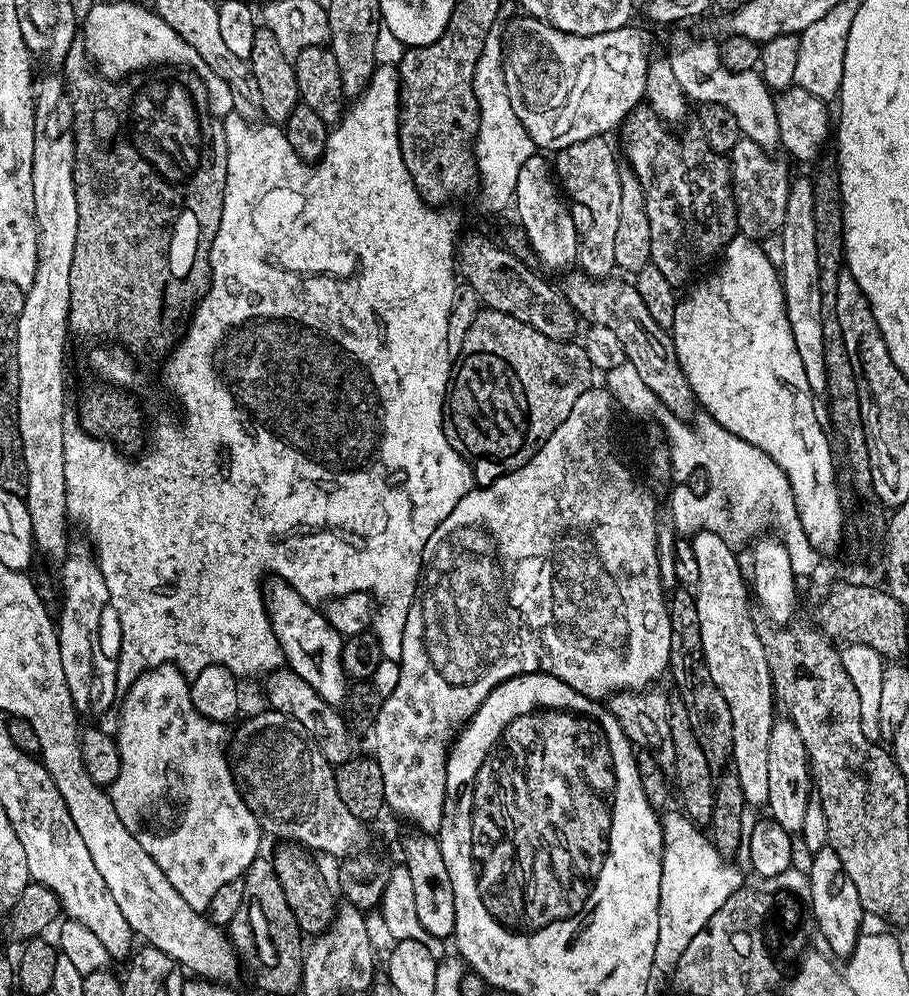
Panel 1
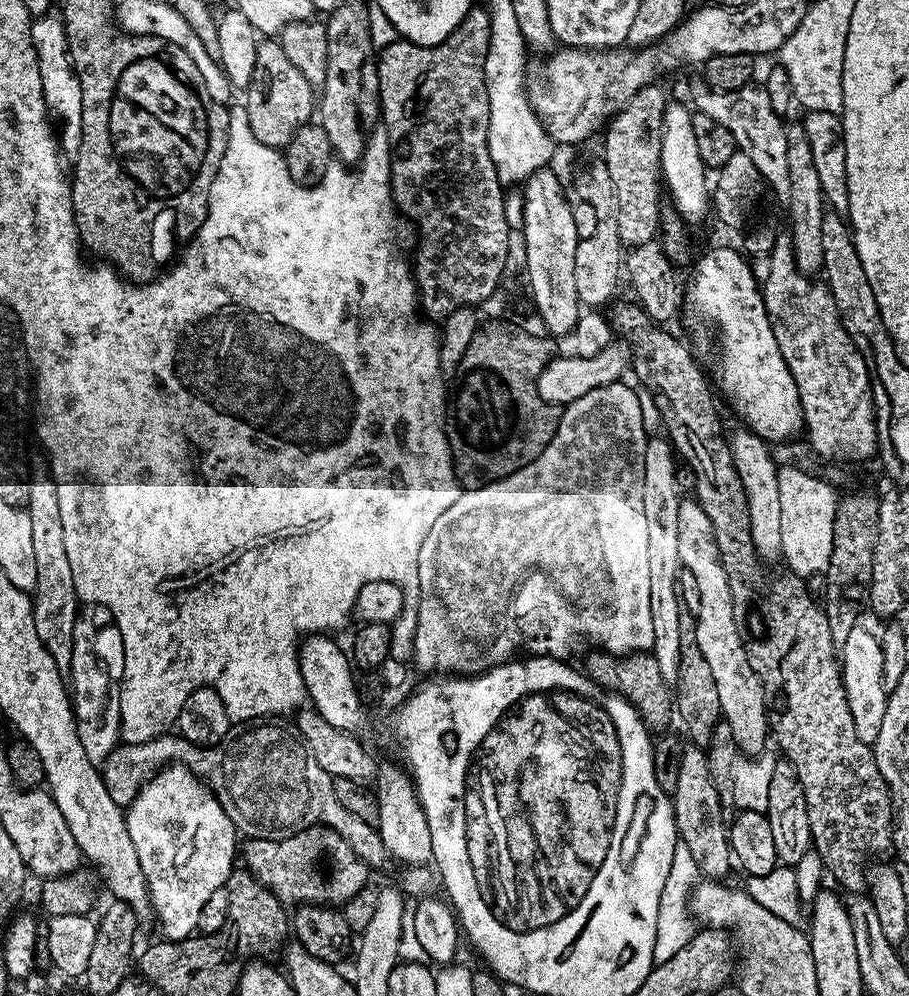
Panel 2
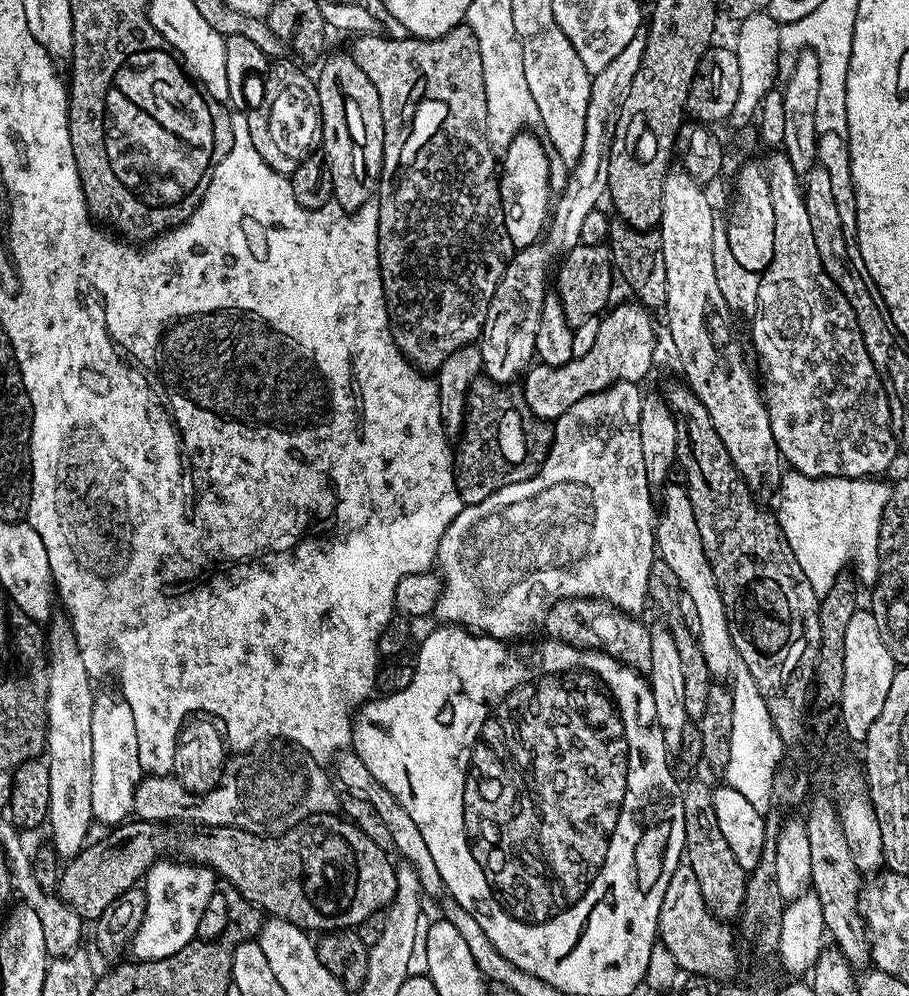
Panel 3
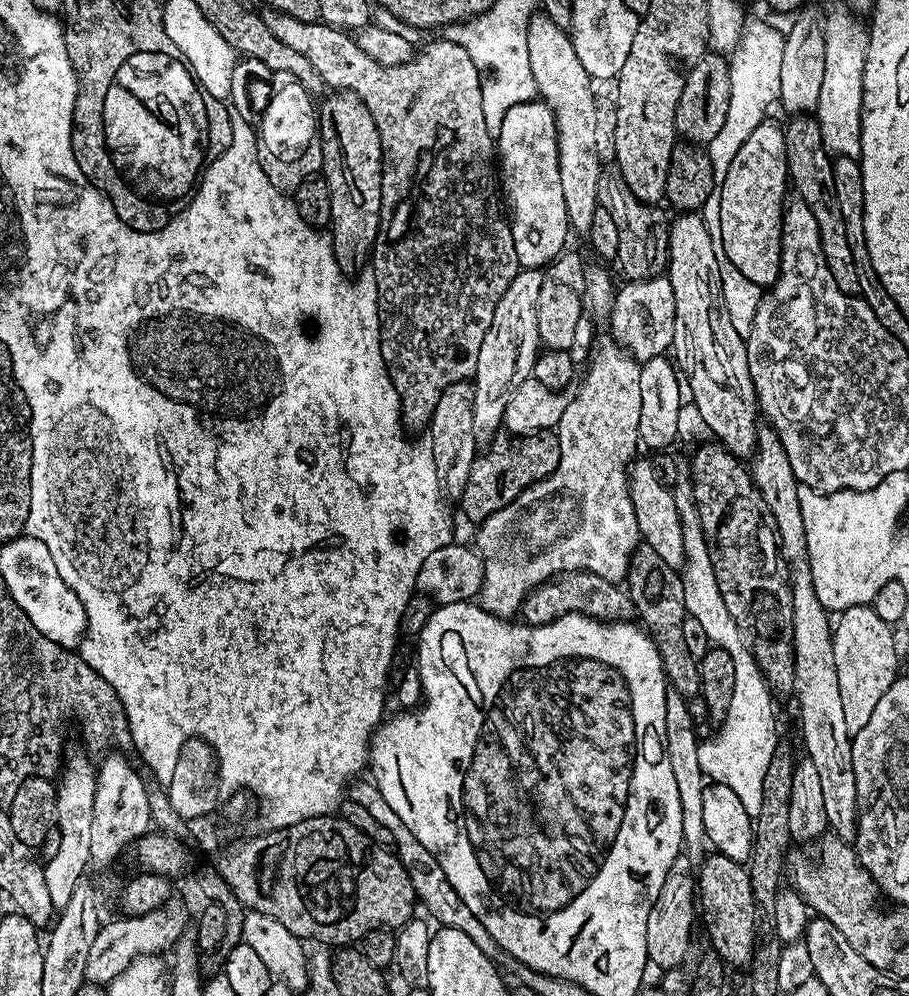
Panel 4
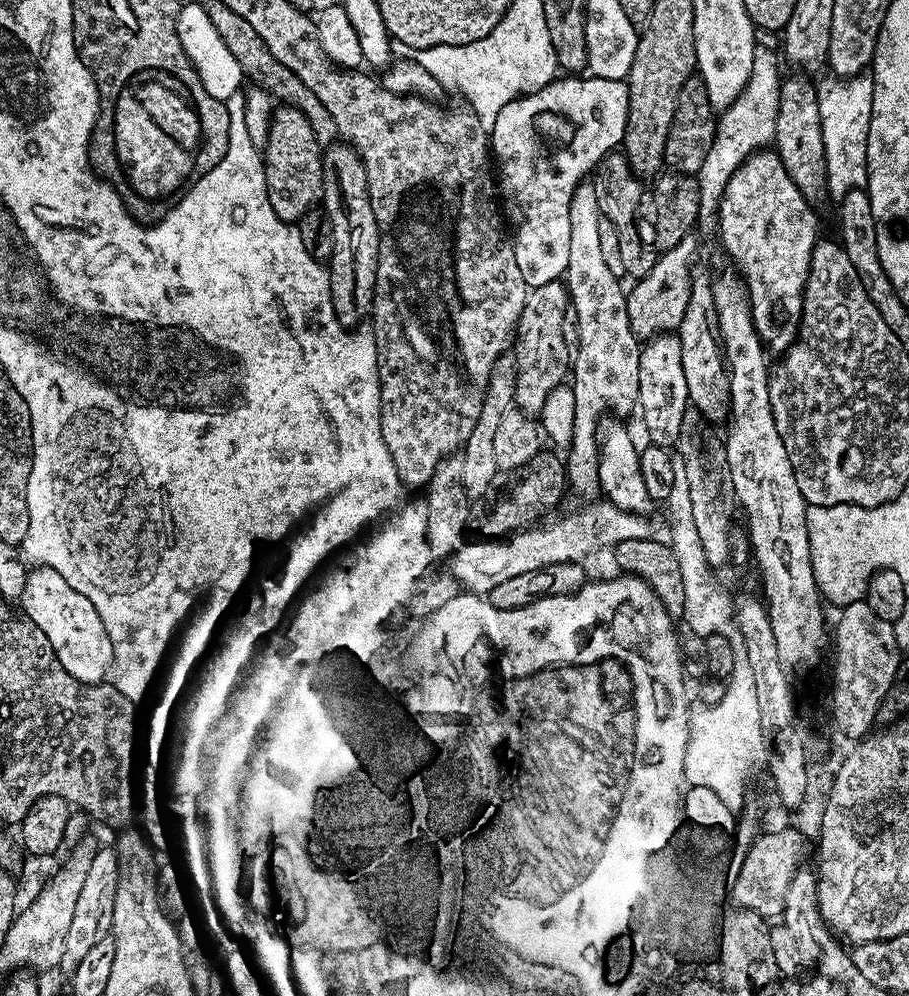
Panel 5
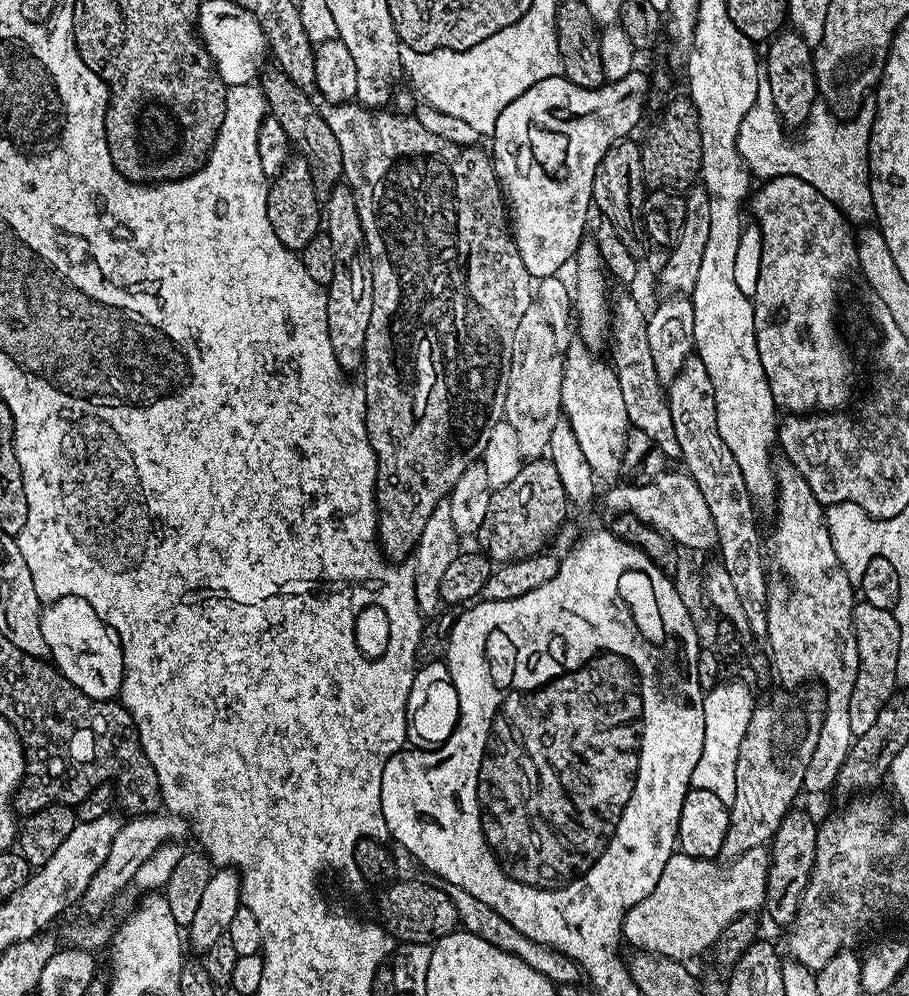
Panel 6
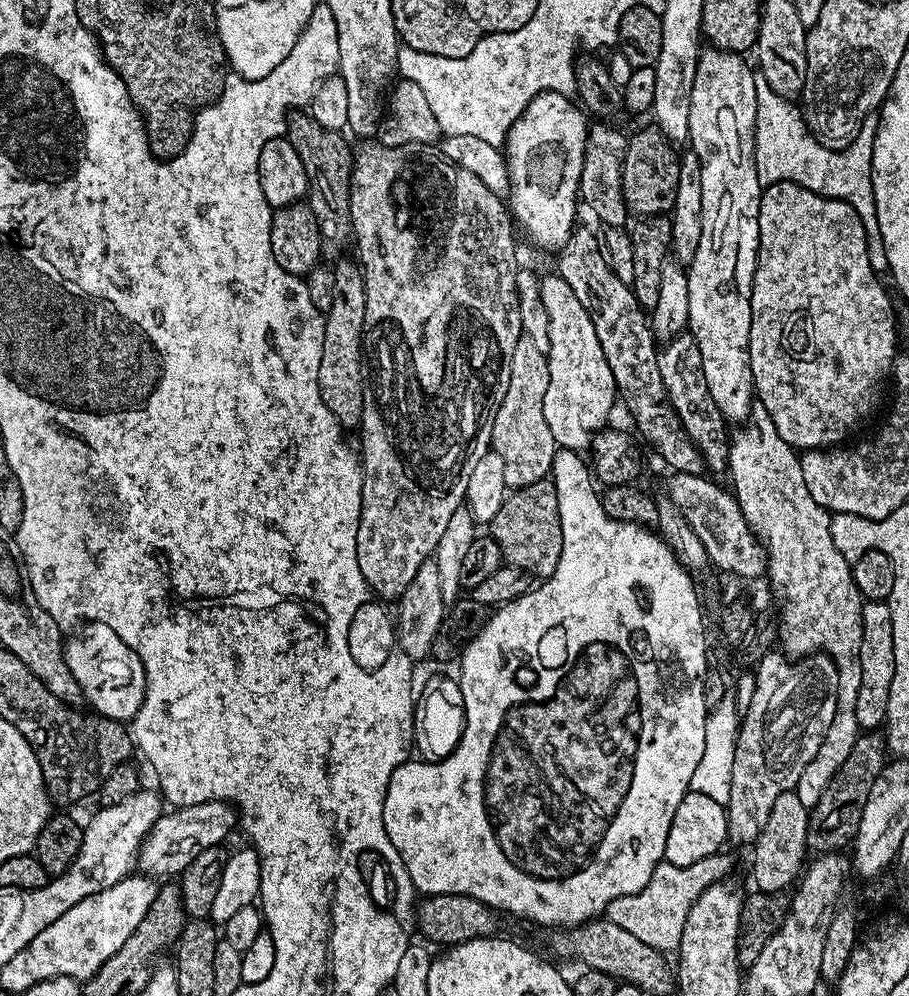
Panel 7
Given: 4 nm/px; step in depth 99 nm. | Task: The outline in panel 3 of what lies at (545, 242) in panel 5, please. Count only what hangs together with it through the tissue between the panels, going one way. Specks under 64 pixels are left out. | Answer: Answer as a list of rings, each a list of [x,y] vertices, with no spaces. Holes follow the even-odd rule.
[[[523,130],[513,138],[502,155],[498,176],[503,224],[506,226],[507,239],[515,249],[536,243],[543,235],[550,216],[550,156],[547,149],[544,150],[541,142],[532,134],[534,133],[531,131]]]

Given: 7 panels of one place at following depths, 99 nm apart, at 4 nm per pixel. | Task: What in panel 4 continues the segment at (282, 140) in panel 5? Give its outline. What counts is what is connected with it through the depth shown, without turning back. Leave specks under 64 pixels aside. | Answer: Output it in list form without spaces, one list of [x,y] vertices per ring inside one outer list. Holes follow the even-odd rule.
[[[277,72],[271,79],[271,96],[258,116],[256,153],[266,178],[277,190],[288,194],[324,167],[324,157],[318,154],[318,108],[294,74]]]

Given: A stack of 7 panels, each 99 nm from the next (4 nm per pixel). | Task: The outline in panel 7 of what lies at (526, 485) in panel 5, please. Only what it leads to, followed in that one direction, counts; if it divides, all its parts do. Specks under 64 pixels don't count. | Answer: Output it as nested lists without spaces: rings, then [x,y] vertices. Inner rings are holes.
[[[545,478],[525,488],[515,489],[505,499],[502,510],[494,514],[490,535],[498,542],[505,565],[522,570],[532,578],[552,576],[558,566],[558,558],[562,558],[562,526],[558,514],[558,494],[551,479]]]

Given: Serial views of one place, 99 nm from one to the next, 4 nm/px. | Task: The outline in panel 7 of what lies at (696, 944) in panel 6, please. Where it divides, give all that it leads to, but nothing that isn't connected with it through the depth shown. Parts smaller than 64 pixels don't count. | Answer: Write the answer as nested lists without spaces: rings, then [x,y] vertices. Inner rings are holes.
[[[724,855],[702,858],[702,862],[694,862],[694,866],[660,863],[641,892],[619,896],[610,902],[607,919],[612,920],[614,926],[622,926],[622,930],[634,934],[638,942],[646,942],[646,946],[665,954],[675,953],[682,942],[682,930],[696,899],[710,885],[721,883],[727,877],[724,875],[731,870],[732,860]]]

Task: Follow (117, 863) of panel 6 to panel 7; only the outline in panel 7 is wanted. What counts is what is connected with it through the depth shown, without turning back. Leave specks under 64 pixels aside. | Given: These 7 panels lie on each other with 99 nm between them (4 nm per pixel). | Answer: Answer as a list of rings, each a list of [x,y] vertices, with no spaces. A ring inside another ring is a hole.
[[[223,800],[188,804],[177,810],[165,811],[140,843],[138,868],[152,878],[176,878],[184,872],[194,857],[212,845],[221,845],[238,824],[237,809]]]

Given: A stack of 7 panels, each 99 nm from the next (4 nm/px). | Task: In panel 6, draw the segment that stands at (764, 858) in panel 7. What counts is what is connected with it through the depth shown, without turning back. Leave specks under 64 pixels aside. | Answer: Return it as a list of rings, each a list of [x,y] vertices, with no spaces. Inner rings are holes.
[[[790,810],[782,818],[776,835],[770,841],[770,859],[766,869],[766,887],[764,890],[764,908],[772,920],[783,926],[791,925],[796,908],[800,904],[800,895],[804,892],[804,883],[810,878],[816,861],[817,821],[812,821],[808,812]]]

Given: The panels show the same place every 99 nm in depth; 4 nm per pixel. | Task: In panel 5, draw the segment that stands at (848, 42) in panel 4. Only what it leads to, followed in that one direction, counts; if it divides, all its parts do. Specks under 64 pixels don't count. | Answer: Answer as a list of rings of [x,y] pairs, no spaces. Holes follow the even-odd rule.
[[[828,74],[824,81],[819,81],[816,93],[818,110],[822,114],[822,142],[828,190],[833,197],[839,198],[850,190],[864,188],[868,183],[866,146],[870,134],[874,86],[871,75],[868,74],[847,78]]]

